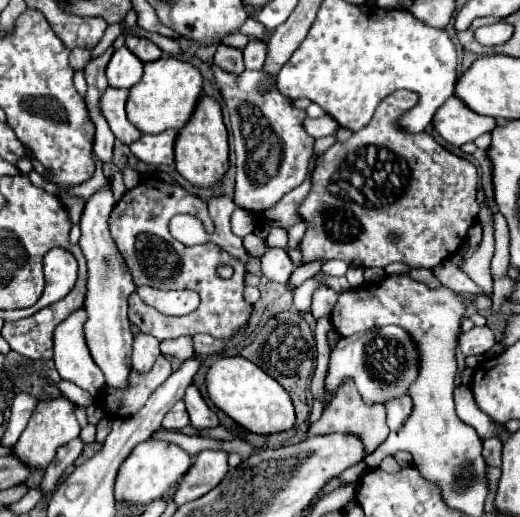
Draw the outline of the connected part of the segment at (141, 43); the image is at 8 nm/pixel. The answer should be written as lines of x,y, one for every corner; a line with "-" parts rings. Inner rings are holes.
130,35
130,37
126,39
126,47
128,47
140,61
144,61
144,63
156,61
156,59
160,59
160,57
164,55
158,45
154,45
154,43
148,41
148,39
136,37
136,35

